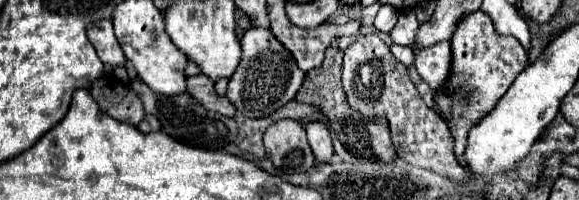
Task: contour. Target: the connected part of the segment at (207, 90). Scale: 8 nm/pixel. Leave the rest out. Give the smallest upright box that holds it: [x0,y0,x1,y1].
[187,75,235,117]

